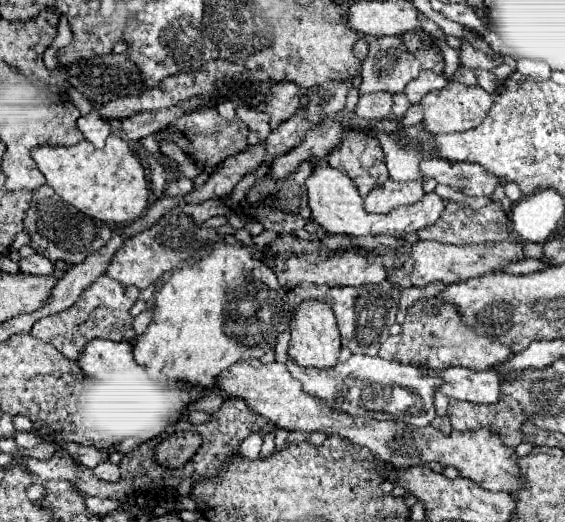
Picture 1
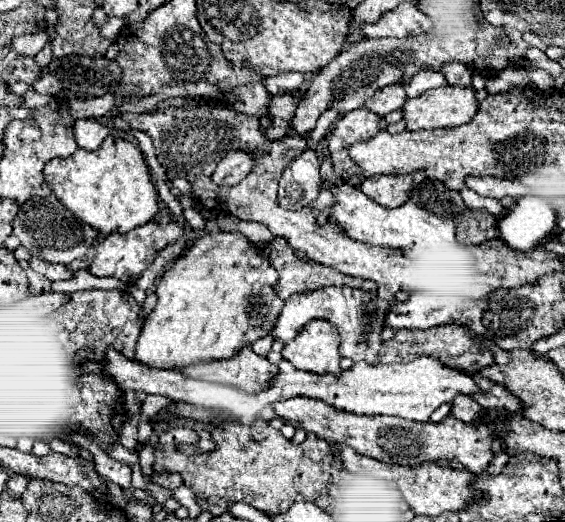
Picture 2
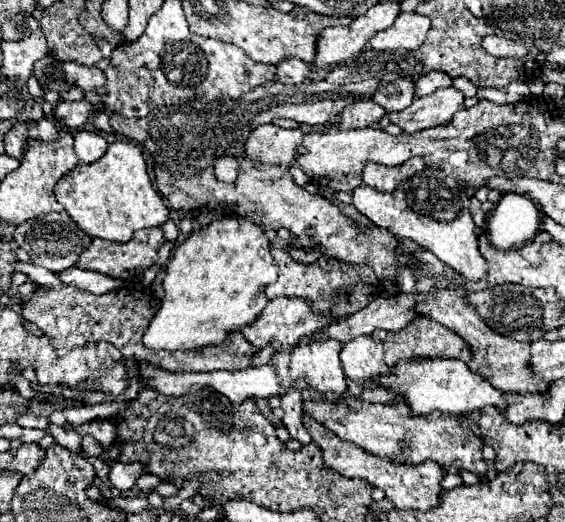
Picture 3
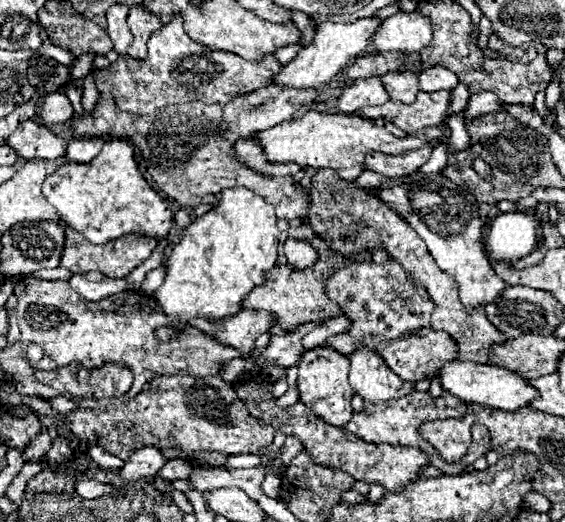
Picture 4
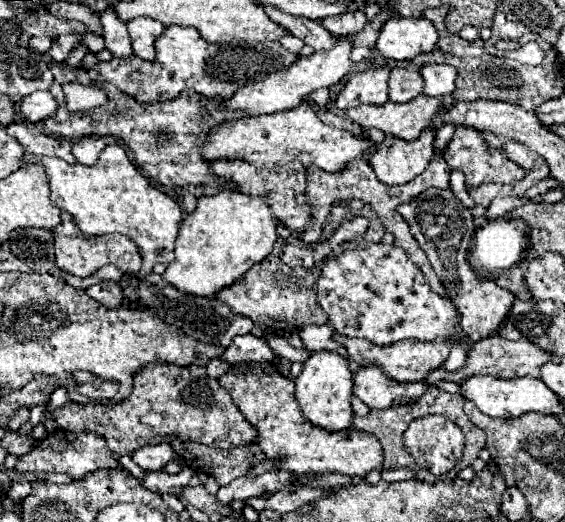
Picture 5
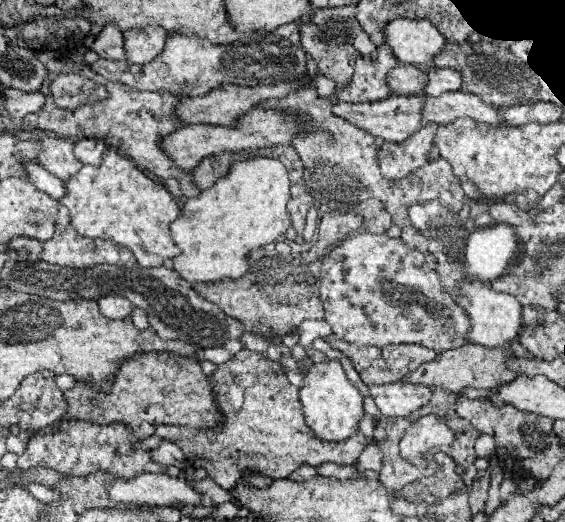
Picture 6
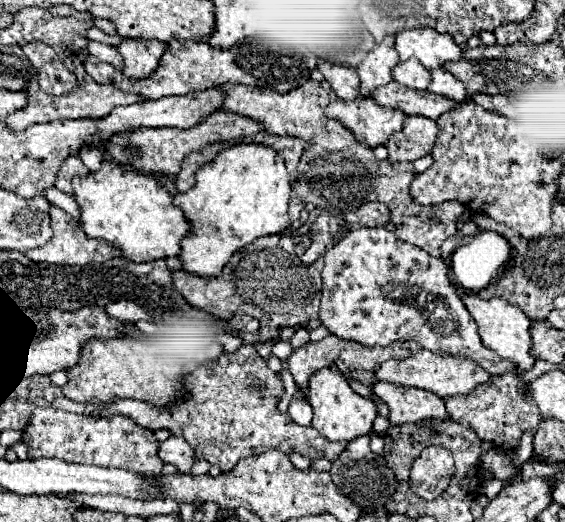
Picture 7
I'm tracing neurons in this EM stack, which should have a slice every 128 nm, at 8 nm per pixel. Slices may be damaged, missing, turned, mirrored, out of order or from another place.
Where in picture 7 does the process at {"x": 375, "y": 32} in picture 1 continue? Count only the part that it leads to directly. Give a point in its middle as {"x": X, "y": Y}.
{"x": 433, "y": 50}

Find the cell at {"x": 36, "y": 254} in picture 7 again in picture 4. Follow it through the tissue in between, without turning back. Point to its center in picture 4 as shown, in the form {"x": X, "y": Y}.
{"x": 79, "y": 256}

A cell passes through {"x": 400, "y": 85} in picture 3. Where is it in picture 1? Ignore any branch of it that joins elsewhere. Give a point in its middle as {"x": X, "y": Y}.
{"x": 377, "y": 106}

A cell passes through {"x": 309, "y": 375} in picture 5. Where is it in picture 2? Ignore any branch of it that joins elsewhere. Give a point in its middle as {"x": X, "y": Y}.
{"x": 317, "y": 351}

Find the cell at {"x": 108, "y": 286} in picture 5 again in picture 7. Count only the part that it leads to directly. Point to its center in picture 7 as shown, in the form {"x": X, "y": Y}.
{"x": 124, "y": 310}

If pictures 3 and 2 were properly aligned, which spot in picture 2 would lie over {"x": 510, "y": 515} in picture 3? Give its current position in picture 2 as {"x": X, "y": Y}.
{"x": 514, "y": 507}

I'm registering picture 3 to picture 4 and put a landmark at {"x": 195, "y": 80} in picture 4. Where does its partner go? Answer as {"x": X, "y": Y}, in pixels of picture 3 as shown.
{"x": 193, "y": 75}

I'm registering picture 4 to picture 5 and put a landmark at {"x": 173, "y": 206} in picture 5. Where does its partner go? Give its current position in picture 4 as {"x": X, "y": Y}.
{"x": 177, "y": 204}

